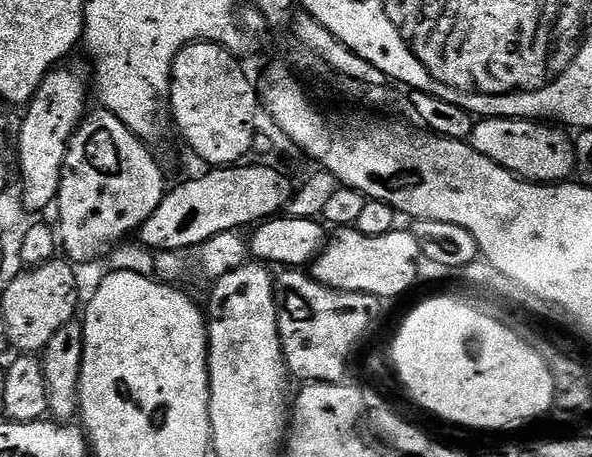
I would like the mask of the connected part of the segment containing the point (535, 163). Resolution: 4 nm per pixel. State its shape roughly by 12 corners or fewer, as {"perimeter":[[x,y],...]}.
{"perimeter":[[535,119],[474,122],[469,144],[516,177],[575,172],[564,130]]}

